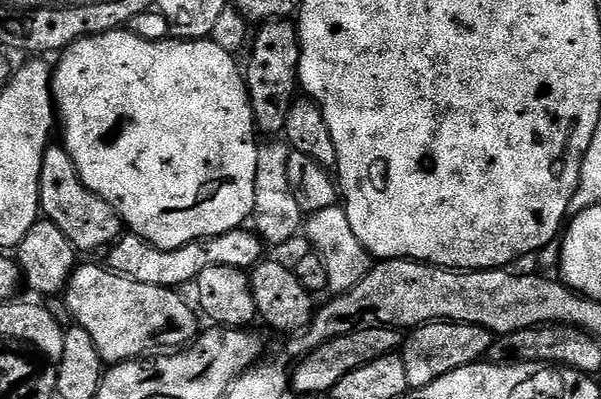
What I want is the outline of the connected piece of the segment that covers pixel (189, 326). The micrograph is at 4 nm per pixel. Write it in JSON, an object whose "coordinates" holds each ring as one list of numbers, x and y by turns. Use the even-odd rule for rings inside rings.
{"coordinates":[[79,264,66,284,64,298,76,325,92,337,103,362,132,361,151,351,174,351,198,336,200,326,194,318,195,310,192,305,190,310,181,292,148,287,148,283,136,283,99,265]]}

